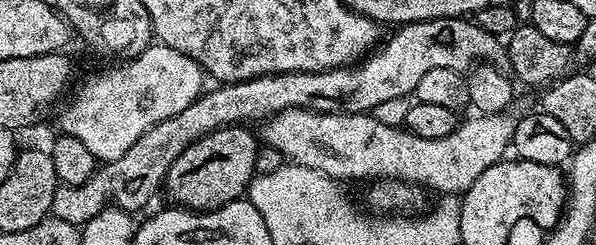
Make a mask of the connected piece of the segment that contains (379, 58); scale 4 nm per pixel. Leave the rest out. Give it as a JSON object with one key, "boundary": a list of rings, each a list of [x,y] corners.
{"boundary":[[[469,17],[424,19],[418,23],[402,23],[394,31],[397,32],[390,39],[388,36],[380,46],[368,52],[356,65],[336,67],[330,71],[300,71],[299,73],[283,73],[282,75],[264,75],[238,83],[217,85],[214,86],[214,91],[206,90],[197,98],[196,103],[187,105],[187,109],[183,109],[183,113],[173,115],[167,121],[159,121],[159,125],[147,129],[147,133],[143,133],[143,137],[139,137],[139,141],[135,141],[135,145],[131,145],[131,149],[127,149],[127,153],[123,153],[121,159],[98,166],[91,181],[85,181],[83,185],[75,187],[59,185],[55,189],[55,197],[51,200],[52,218],[67,221],[67,225],[75,225],[80,229],[87,221],[91,221],[91,217],[95,217],[112,203],[123,211],[138,213],[137,211],[143,210],[156,197],[157,191],[159,195],[171,165],[175,165],[175,157],[179,157],[179,153],[183,153],[183,149],[187,149],[187,145],[199,141],[205,135],[211,134],[212,131],[219,130],[220,127],[249,125],[252,124],[252,119],[264,121],[292,107],[308,111],[322,111],[323,113],[346,111],[348,115],[373,113],[378,110],[376,107],[381,107],[384,103],[393,103],[396,99],[403,98],[404,95],[412,96],[417,90],[419,81],[430,69],[455,69],[465,73],[481,64],[502,69],[508,68],[509,65],[506,44],[498,36],[487,33]]]}

